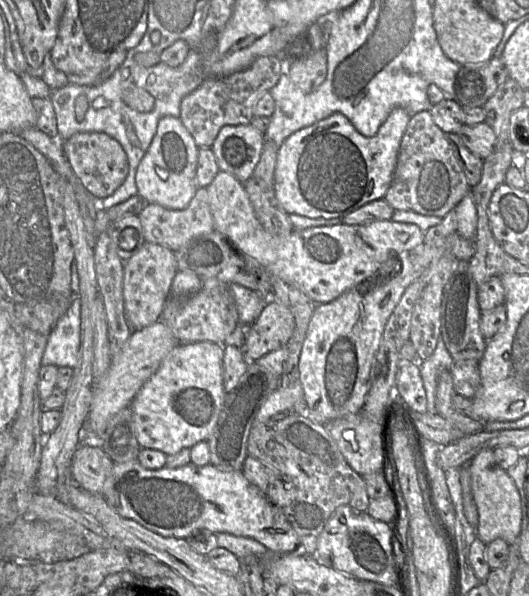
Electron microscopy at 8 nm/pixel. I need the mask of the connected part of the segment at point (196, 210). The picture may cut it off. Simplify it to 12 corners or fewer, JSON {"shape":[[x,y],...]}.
{"shape":[[207,189],[172,210],[146,203],[138,215],[146,242],[175,252],[214,231]]}

